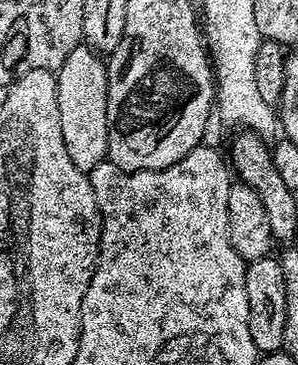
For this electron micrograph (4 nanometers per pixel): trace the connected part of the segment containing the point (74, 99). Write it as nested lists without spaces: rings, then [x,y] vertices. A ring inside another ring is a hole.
[[[82,45],[74,49],[67,57],[67,61],[63,61],[63,65],[58,67],[55,74],[57,76],[57,96],[59,97],[59,125],[63,125],[63,145],[67,145],[67,154],[71,157],[71,162],[75,164],[75,169],[88,173],[91,169],[95,169],[95,165],[106,162],[109,153],[109,122],[107,121],[107,101],[109,100],[109,80],[111,71],[105,68],[105,63],[100,54],[94,51],[88,45]]]

